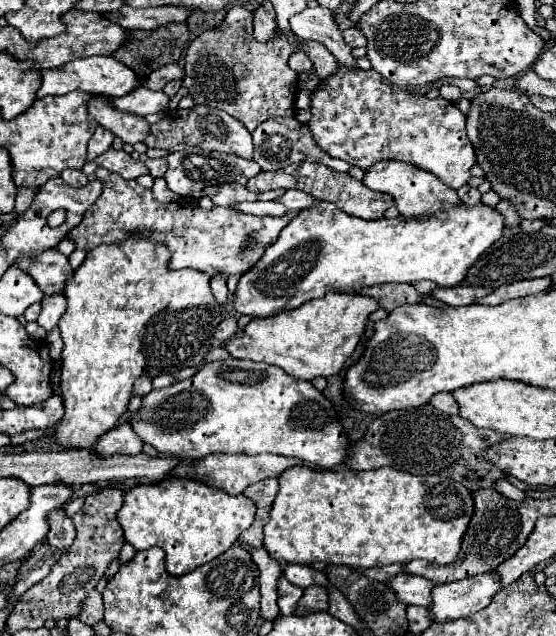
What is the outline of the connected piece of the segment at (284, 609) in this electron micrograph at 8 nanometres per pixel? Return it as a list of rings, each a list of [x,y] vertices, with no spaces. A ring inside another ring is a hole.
[[[285,576],[279,578],[279,600],[277,600],[277,604],[279,604],[283,616],[293,614],[293,610],[295,610],[301,596],[303,596],[303,588],[287,582]]]

